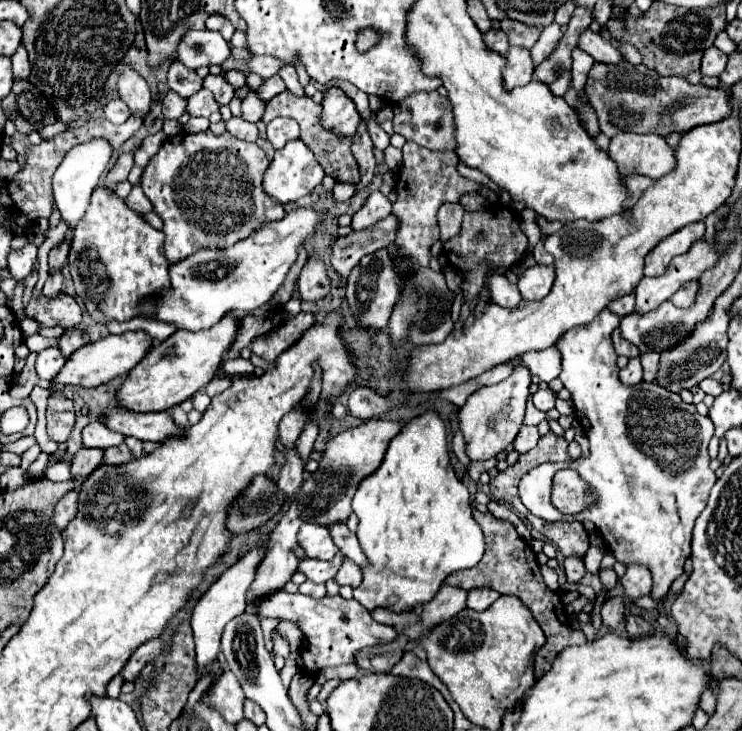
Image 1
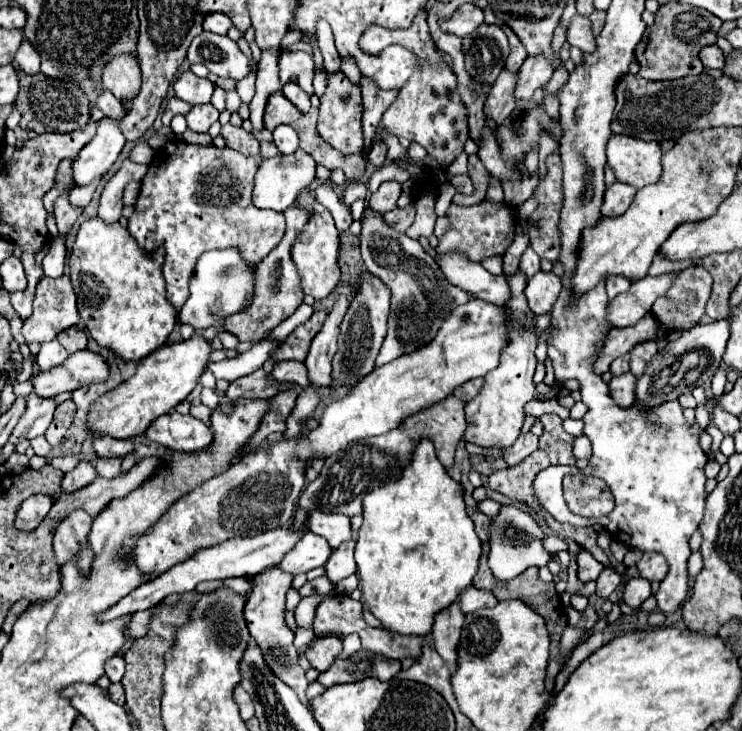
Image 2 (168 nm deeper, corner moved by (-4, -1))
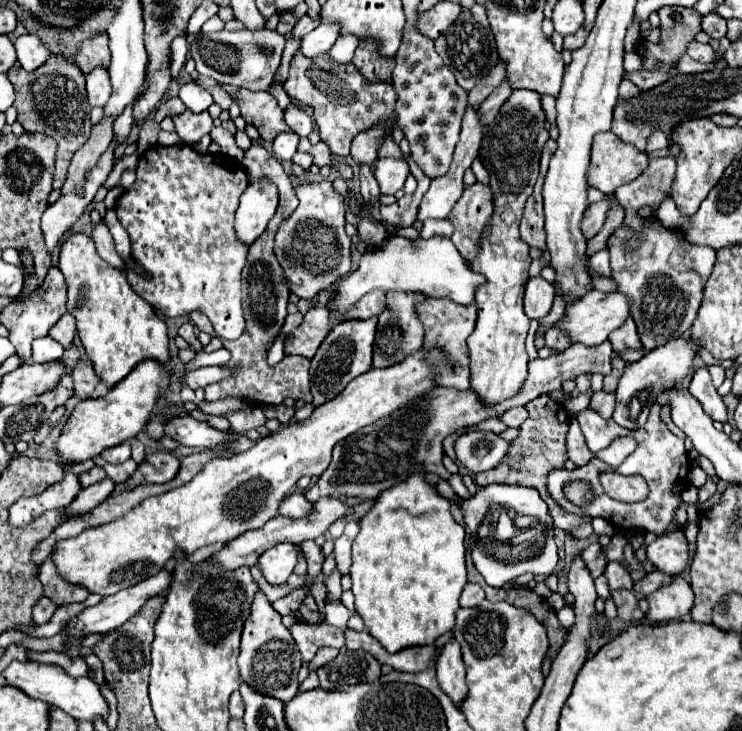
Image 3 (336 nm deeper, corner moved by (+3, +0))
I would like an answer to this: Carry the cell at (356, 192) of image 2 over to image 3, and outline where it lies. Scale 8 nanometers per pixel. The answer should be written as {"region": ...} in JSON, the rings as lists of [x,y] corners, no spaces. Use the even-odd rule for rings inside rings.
{"region":[[[329,179],[303,183],[297,189],[299,207],[275,235],[275,255],[291,285],[291,293],[313,299],[351,271],[351,239],[345,233],[345,199]]]}

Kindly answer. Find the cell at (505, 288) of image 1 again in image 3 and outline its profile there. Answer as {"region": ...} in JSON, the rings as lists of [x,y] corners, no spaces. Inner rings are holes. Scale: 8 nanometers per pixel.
{"region":[[[393,235],[381,251],[367,251],[361,259],[361,265],[355,273],[345,275],[339,281],[339,287],[329,295],[329,323],[337,323],[335,313],[347,313],[365,293],[373,289],[381,291],[421,291],[427,297],[447,297],[455,303],[469,305],[475,301],[477,289],[487,279],[471,269],[471,265],[461,257],[457,247],[445,237],[431,237],[431,239],[403,239]]]}

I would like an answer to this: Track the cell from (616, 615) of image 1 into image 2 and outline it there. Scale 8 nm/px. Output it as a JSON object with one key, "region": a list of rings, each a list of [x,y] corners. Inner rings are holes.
{"region":[[[632,578],[628,584],[626,584],[626,590],[624,590],[624,602],[632,608],[640,608],[640,604],[652,596],[652,588],[650,588],[650,582],[644,580],[644,578]]]}

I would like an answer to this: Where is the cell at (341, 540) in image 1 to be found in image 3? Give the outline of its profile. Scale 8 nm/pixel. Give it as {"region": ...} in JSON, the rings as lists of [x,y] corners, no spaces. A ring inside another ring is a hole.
{"region":[[[293,493],[281,501],[279,513],[285,517],[291,517],[291,519],[301,519],[301,517],[307,517],[313,513],[313,503],[309,503],[303,493]]]}

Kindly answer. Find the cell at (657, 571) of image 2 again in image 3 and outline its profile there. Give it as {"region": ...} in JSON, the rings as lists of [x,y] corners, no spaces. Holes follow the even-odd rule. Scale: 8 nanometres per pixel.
{"region":[[[671,533],[665,537],[657,537],[647,547],[647,561],[655,567],[655,571],[675,575],[681,573],[687,565],[689,549],[683,533]]]}

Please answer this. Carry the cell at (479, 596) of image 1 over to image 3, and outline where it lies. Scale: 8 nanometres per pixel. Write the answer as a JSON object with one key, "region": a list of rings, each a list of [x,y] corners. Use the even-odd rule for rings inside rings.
{"region":[[[467,583],[463,593],[461,593],[461,599],[459,599],[459,605],[461,607],[477,607],[481,601],[485,599],[485,593],[479,585],[473,585],[473,583]]]}

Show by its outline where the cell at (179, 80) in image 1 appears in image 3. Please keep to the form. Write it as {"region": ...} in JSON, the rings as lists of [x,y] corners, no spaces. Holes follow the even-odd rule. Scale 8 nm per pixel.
{"region":[[[187,81],[181,85],[179,89],[179,99],[187,105],[189,111],[193,113],[201,113],[205,109],[209,109],[209,105],[213,103],[213,97],[209,95],[209,91],[205,91],[201,85],[197,85],[195,81]]]}

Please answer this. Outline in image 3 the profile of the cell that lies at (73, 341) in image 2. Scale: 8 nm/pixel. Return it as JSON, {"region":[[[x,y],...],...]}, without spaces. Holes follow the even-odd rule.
{"region":[[[65,313],[65,315],[59,319],[59,323],[51,327],[49,337],[53,337],[53,339],[59,341],[65,349],[69,349],[69,347],[73,345],[73,337],[75,337],[75,319]]]}

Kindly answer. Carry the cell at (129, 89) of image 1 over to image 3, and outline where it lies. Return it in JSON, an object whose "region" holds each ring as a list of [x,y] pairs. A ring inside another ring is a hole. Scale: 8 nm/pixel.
{"region":[[[105,33],[85,41],[75,57],[77,65],[85,75],[89,75],[95,67],[109,67],[109,39]]]}

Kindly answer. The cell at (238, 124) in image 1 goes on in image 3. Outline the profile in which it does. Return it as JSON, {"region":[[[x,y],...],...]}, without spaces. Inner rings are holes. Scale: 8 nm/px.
{"region":[[[213,127],[211,137],[213,137],[215,143],[221,145],[221,153],[223,153],[223,155],[229,155],[231,159],[237,159],[237,161],[243,159],[243,153],[245,153],[245,151],[239,149],[239,145],[235,143],[235,135],[233,135],[233,133],[229,133],[229,131],[223,129],[223,127]]]}

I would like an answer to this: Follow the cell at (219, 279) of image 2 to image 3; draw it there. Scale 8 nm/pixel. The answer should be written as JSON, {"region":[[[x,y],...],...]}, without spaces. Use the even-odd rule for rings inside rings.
{"region":[[[185,323],[185,325],[181,325],[181,329],[179,329],[179,335],[185,339],[191,346],[195,352],[203,349],[201,343],[199,342],[197,336],[195,335],[193,325],[189,325],[189,323]]]}

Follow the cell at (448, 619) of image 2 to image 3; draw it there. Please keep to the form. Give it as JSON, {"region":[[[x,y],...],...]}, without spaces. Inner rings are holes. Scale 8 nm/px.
{"region":[[[449,639],[437,657],[437,681],[441,689],[459,707],[459,699],[465,699],[465,667],[461,661],[461,649],[455,639]]]}

